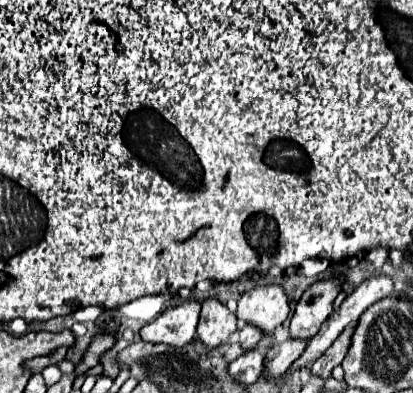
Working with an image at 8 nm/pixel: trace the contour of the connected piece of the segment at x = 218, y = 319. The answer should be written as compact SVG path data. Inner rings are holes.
M218 300L202 302L196 338L208 348L218 348L236 332L236 316Z

